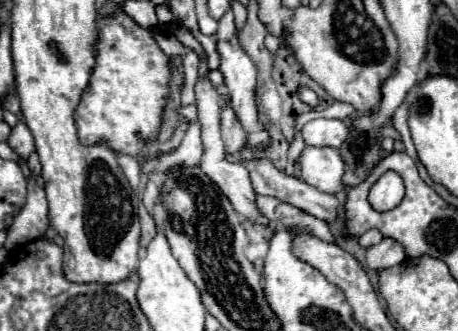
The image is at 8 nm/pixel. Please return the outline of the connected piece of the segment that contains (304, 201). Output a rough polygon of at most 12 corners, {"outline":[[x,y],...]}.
{"outline":[[249,161],[259,195],[287,201],[323,221],[337,197],[289,177],[269,161]]}

